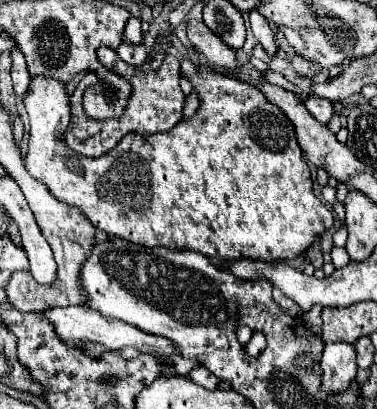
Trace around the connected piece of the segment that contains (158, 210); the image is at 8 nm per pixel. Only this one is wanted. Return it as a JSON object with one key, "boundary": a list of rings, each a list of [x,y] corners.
{"boundary":[[[188,59],[180,61],[181,76],[187,77],[192,84],[193,90],[199,95],[199,109],[191,119],[181,119],[171,131],[165,133],[151,133],[151,135],[139,135],[139,133],[129,133],[125,135],[117,147],[113,147],[109,153],[91,159],[85,155],[79,155],[75,151],[71,151],[69,147],[63,145],[61,141],[61,131],[67,129],[65,123],[65,115],[69,115],[69,95],[67,95],[67,85],[59,83],[57,79],[47,79],[47,77],[33,77],[29,83],[27,93],[23,95],[23,103],[25,109],[29,113],[29,121],[31,121],[31,143],[29,143],[29,153],[25,159],[25,169],[33,179],[39,179],[39,183],[47,185],[47,189],[51,191],[51,195],[55,195],[55,199],[77,207],[79,211],[83,211],[83,215],[87,215],[87,219],[101,231],[115,235],[115,237],[123,237],[131,243],[139,243],[143,247],[169,247],[169,249],[189,249],[189,251],[197,251],[203,253],[207,257],[215,257],[221,261],[233,261],[233,259],[259,259],[259,261],[283,261],[283,259],[293,259],[297,255],[301,255],[303,251],[307,251],[307,247],[313,243],[313,239],[317,235],[321,235],[325,229],[329,229],[333,225],[333,213],[313,195],[313,181],[311,181],[311,173],[309,167],[303,159],[303,151],[297,145],[295,139],[295,127],[291,125],[291,121],[287,119],[287,115],[283,115],[283,111],[279,107],[275,107],[271,101],[267,101],[267,97],[253,85],[239,81],[235,77],[229,75],[221,75],[215,73],[213,69],[207,67],[195,67]]]}

